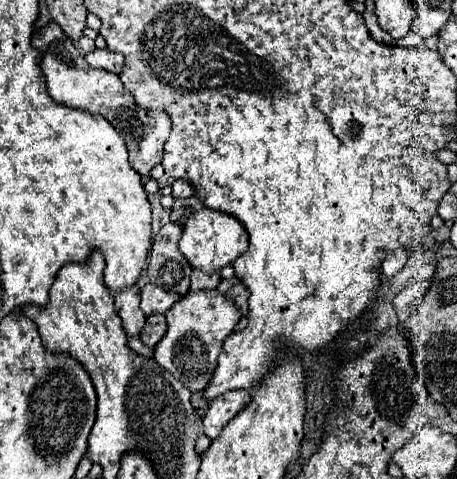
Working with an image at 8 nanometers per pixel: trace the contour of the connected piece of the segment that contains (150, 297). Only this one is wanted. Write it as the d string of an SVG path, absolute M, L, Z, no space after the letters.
M147 284L141 290L141 310L147 316L165 314L175 304L175 300L179 300L179 296L175 296L173 292L165 292L165 290L161 290L159 286L153 286L153 284Z

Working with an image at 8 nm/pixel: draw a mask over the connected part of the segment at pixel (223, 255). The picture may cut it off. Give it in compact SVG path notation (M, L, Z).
M211 208L193 212L189 216L189 220L185 222L183 236L179 240L179 250L189 260L189 264L207 274L221 272L225 266L233 264L241 256L241 252L247 250L247 246L249 246L249 236L247 236L243 224L239 220L235 220L233 216L227 216L227 214L211 210Z

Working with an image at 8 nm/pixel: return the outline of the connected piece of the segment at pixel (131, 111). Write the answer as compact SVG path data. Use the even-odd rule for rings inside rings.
M49 22L45 28L35 32L33 48L41 52L41 70L47 76L47 90L55 102L81 108L83 112L103 116L107 122L111 122L127 142L129 164L141 176L147 176L163 160L163 146L171 132L171 118L163 110L139 108L133 96L123 88L119 76L91 68L79 48L73 46L73 42L55 22Z

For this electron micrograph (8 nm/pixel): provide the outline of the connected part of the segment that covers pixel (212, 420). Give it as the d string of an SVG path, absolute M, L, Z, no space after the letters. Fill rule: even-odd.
M231 390L211 400L203 420L203 432L209 438L217 438L221 430L231 422L231 418L235 418L235 414L239 414L245 408L245 404L249 404L249 400L251 400L249 390Z

